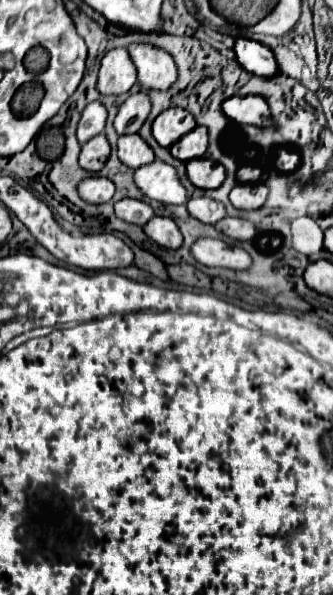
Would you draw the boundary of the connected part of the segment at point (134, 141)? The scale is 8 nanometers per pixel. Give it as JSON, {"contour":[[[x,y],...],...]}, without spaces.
{"contour":[[[130,134],[130,136],[120,136],[118,138],[118,158],[128,168],[136,170],[136,168],[152,162],[154,152],[138,134]]]}

